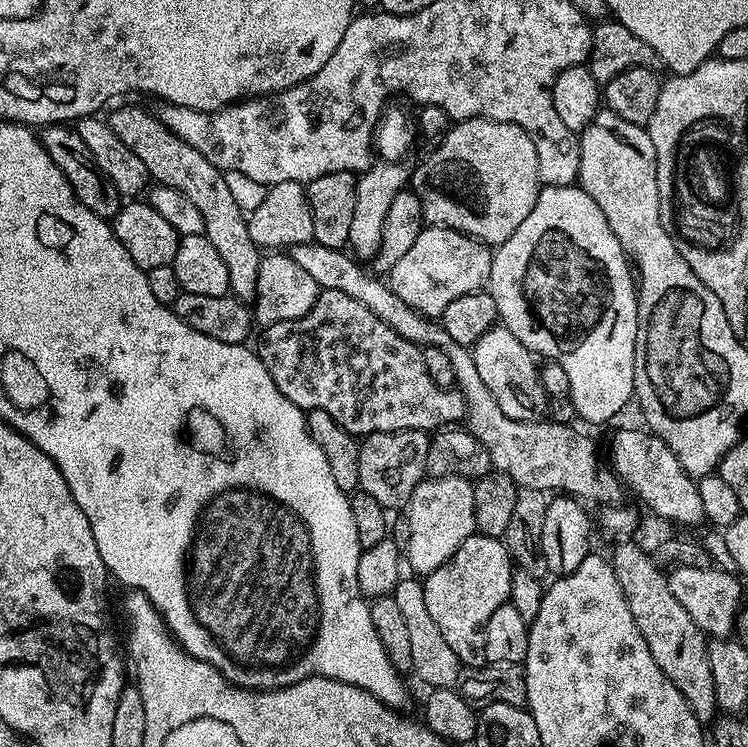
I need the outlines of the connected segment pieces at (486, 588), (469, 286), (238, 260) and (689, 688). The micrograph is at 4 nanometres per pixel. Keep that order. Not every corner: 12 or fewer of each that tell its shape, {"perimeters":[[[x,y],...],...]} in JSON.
{"perimeters":[[[473,534],[423,577],[426,611],[463,667],[488,663],[509,603],[503,539]],[[426,226],[386,280],[424,316],[487,285],[493,249]],[[155,113],[106,119],[156,184],[202,214],[229,271],[253,299],[262,252],[224,173]],[[638,545],[610,553],[658,670],[717,719],[709,641]]]}

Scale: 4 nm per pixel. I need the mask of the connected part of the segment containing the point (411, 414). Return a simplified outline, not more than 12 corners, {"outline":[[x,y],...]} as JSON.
{"outline":[[321,291],[256,353],[357,438],[465,419],[463,393],[362,302]]}

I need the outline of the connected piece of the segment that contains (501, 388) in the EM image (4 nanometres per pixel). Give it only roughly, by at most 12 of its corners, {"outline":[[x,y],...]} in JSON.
{"outline":[[508,328],[472,346],[479,377],[506,416],[535,421],[550,397],[539,363]]}

